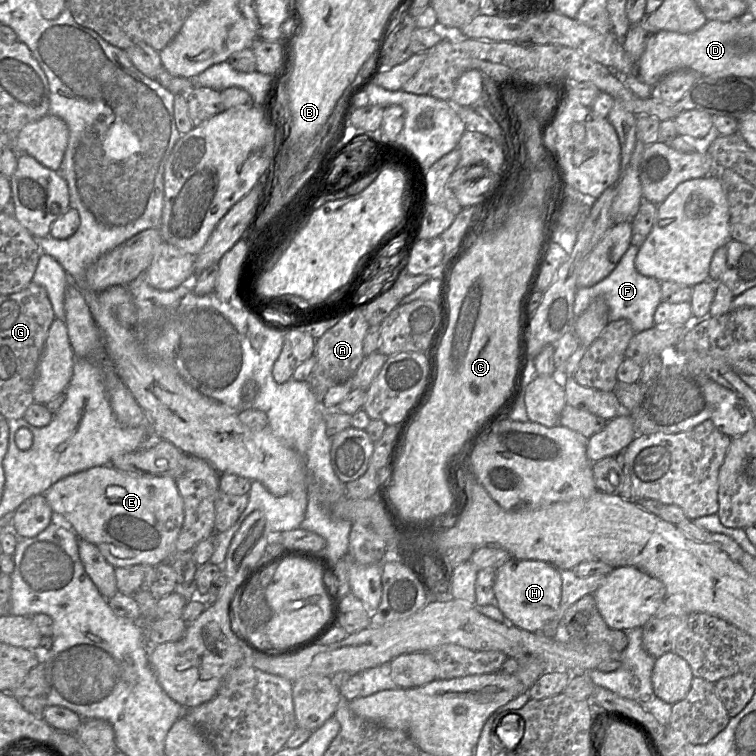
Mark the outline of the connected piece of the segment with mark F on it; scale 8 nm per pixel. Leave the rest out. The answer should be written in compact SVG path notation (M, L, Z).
M631 244L615 269L602 281L590 287L578 288L574 301L574 313L578 317L597 297L606 299L609 320L627 319L630 321L635 333L655 326L654 315L657 306L662 302L660 281L640 274L635 266L639 247Z

